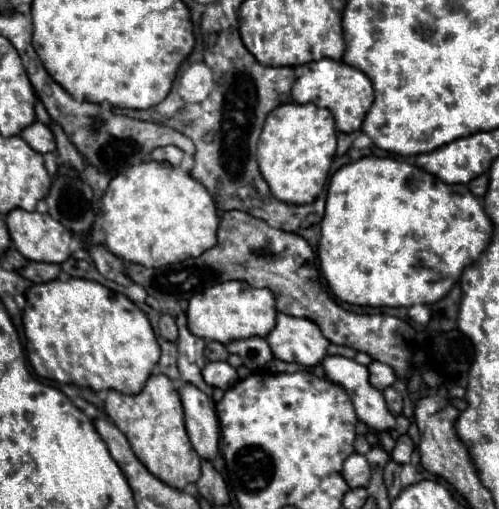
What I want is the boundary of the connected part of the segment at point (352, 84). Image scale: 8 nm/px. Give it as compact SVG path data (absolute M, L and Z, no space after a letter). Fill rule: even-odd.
M323 58L319 62L309 62L299 66L299 76L293 84L291 96L299 104L315 104L321 108L329 108L335 116L335 124L339 132L355 132L361 128L365 114L369 112L373 104L373 86L371 80L357 68L345 64L345 62L335 62L329 58Z

